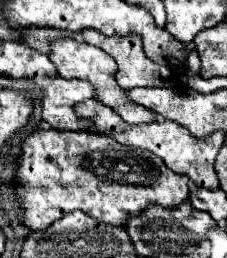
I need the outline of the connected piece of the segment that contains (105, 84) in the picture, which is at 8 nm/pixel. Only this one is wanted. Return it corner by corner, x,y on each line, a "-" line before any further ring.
60,38
52,44
52,52
50,52
50,60
54,62
54,66
58,68
58,74
62,78
82,78
94,84
98,100
110,108
114,108
116,114
120,114
126,122
130,124
144,124
144,122
158,122
162,120
160,114
152,112
150,108
144,108
140,104
130,102
128,92
124,88
120,88
120,84
116,82
116,60
112,56
108,56
104,50
84,44
84,42
76,42
70,38

